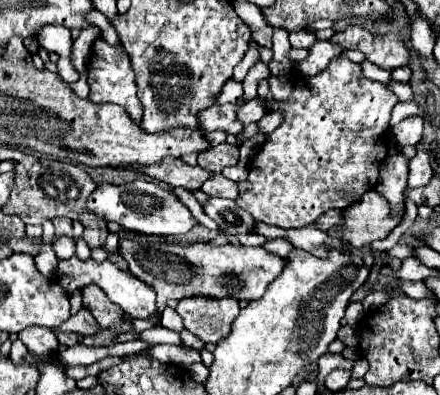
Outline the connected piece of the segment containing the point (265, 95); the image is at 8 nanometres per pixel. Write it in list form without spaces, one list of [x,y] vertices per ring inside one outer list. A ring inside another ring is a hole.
[[[339,54],[317,76],[297,78],[293,84],[293,94],[287,100],[275,100],[267,80],[259,82],[257,96],[263,100],[265,108],[283,112],[283,124],[271,136],[267,136],[263,146],[259,146],[259,152],[249,164],[249,178],[239,182],[237,204],[257,222],[279,228],[301,228],[313,224],[315,218],[331,208],[343,210],[351,206],[351,202],[357,202],[367,190],[375,188],[379,164],[387,156],[385,132],[389,128],[391,110],[399,102],[385,84],[365,78],[359,64]]]

